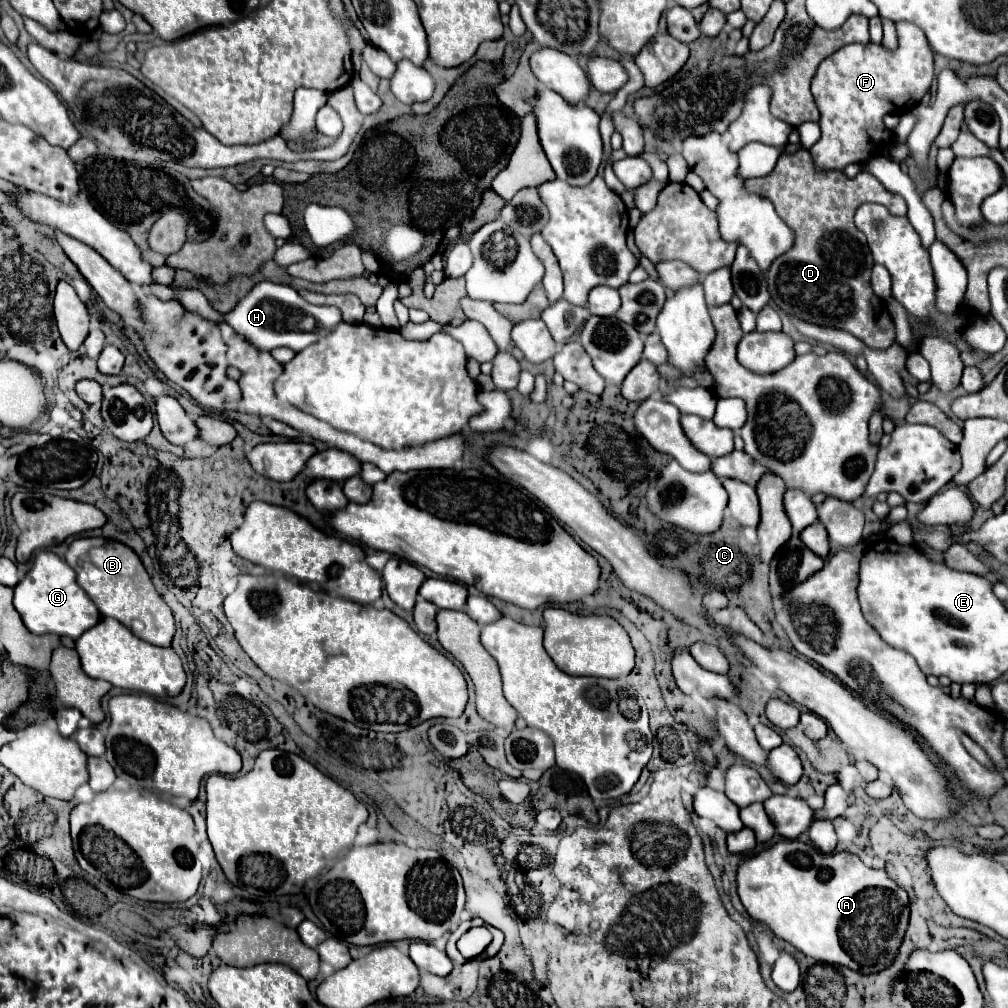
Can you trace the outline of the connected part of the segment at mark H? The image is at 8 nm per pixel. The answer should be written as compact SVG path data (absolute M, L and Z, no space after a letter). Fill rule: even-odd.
M258 282L224 318L248 342L268 352L278 346L288 346L294 352L300 352L328 336L328 332L342 322L340 310L336 306L306 304L294 288L274 282Z

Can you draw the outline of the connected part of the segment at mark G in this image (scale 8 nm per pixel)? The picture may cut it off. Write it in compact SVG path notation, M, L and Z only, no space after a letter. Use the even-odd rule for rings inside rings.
M50 550L38 552L32 570L14 586L14 608L32 634L58 634L76 640L82 632L100 622L100 612L88 594L78 586L74 570L64 558Z

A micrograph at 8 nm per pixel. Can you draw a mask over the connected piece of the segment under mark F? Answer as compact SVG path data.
M896 22L896 34L898 34L898 48L894 52L884 50L880 44L848 44L828 56L820 66L812 80L812 96L820 110L820 128L822 136L820 140L810 148L814 166L818 170L840 170L848 164L864 164L872 152L880 152L880 146L890 142L892 132L884 128L882 118L886 114L906 114L910 112L920 98L928 92L932 78L934 78L934 60L932 50L928 46L928 40L924 32L912 24L912 22Z

